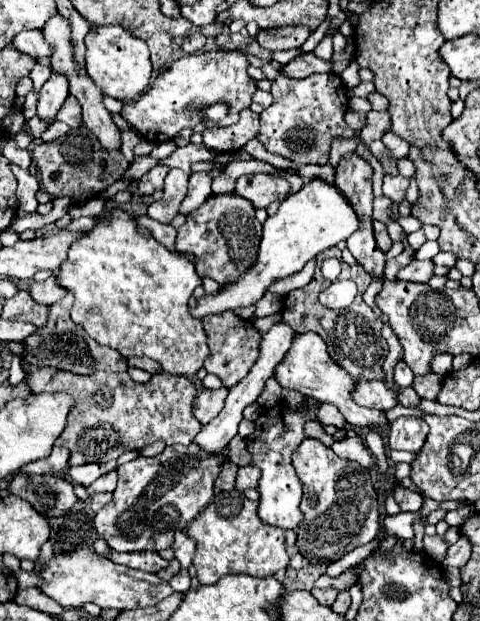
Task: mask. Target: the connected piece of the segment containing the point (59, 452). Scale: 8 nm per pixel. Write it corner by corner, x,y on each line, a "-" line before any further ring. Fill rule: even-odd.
54,448
52,454
44,460
36,460
26,464
22,470
26,474
52,474
52,476
62,476
68,468
68,450
66,448

